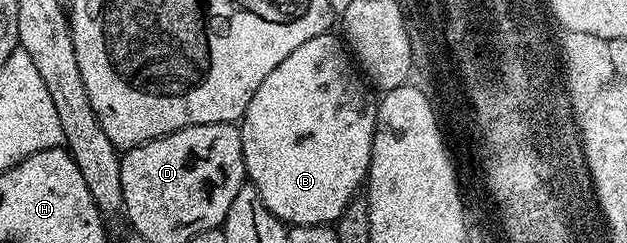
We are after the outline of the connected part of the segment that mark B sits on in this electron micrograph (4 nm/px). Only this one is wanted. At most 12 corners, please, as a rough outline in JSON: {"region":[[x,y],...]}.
{"region":[[332,33],[258,85],[247,178],[286,225],[335,224],[378,103]]}

